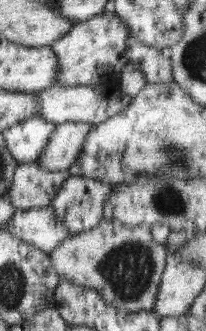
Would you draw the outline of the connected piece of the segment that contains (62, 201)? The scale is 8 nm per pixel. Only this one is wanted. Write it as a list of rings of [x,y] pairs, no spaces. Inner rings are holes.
[[[69,177],[51,206],[56,218],[69,235],[91,230],[98,226],[104,217],[104,205],[112,193],[112,183],[102,183],[85,177]]]

